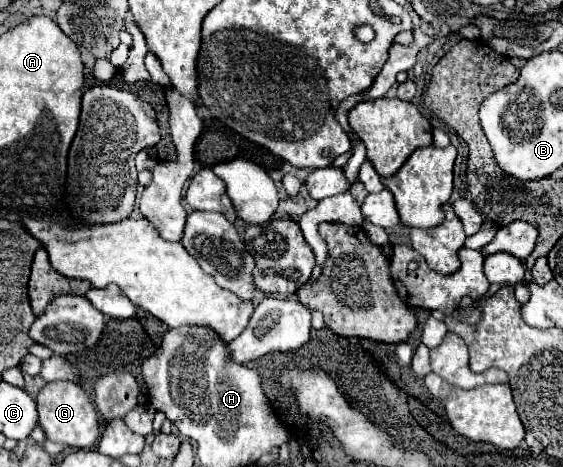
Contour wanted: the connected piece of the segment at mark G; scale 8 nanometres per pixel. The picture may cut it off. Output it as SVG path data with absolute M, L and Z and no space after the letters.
M53 381L41 387L37 399L37 413L39 425L45 431L45 437L55 443L65 443L75 449L93 449L99 437L99 417L89 399L89 395L71 381Z

